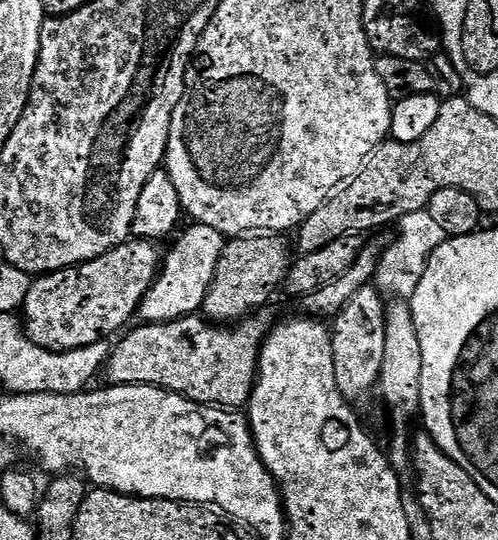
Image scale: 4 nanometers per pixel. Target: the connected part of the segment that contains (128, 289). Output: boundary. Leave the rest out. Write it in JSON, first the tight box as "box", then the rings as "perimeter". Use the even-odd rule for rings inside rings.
{"box":[23,239,163,353],"perimeter":[[[130,239],[107,251],[99,259],[91,259],[86,265],[76,265],[70,269],[60,269],[38,276],[31,291],[27,291],[27,299],[23,306],[23,328],[31,343],[50,349],[52,353],[66,353],[112,338],[112,333],[120,334],[126,328],[124,325],[132,317],[138,316],[141,300],[157,280],[157,274],[161,272],[163,253],[157,248],[152,241]]]}

